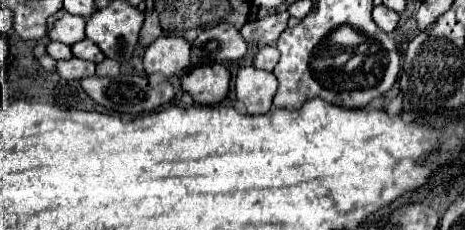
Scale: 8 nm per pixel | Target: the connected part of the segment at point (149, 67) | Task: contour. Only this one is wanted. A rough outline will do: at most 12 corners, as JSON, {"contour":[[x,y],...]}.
{"contour":[[161,36],[145,50],[147,74],[175,76],[189,66],[191,44]]}

